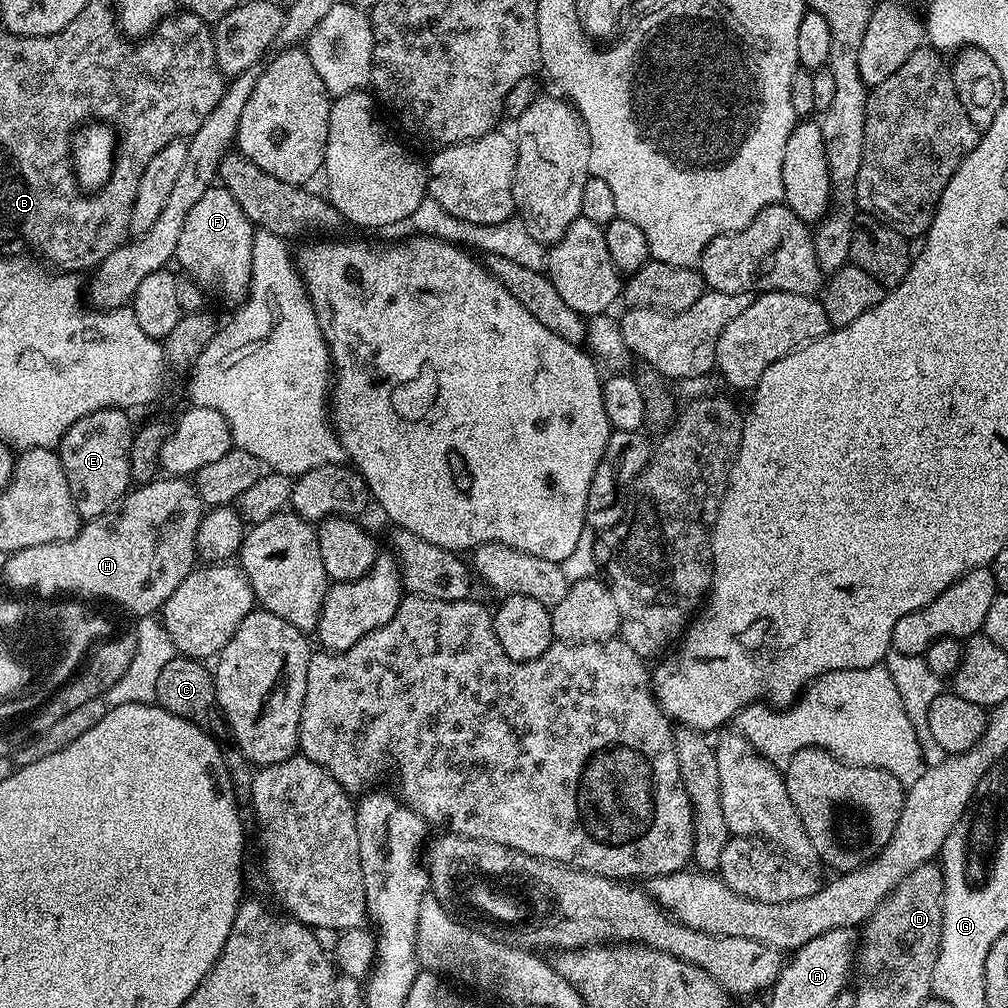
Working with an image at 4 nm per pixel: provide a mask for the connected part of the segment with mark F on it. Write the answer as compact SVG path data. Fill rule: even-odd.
M213 186L194 202L190 214L186 214L186 226L178 237L178 250L175 263L184 267L183 275L200 285L205 293L225 300L231 306L239 306L248 298L252 286L252 267L254 266L254 234L256 228L242 214L242 206L234 202L223 186Z

